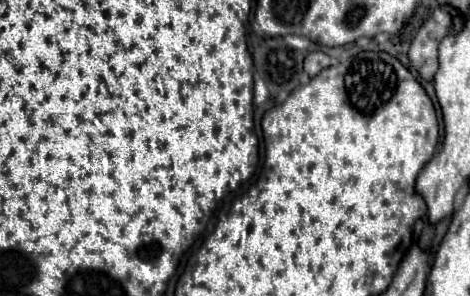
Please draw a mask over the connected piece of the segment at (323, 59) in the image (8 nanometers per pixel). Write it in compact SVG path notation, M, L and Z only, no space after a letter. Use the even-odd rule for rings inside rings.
M313 51L305 57L305 71L309 73L309 77L315 77L319 71L327 69L329 65L331 65L331 57L321 51Z

